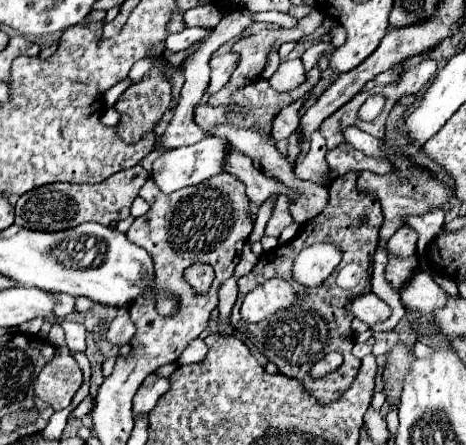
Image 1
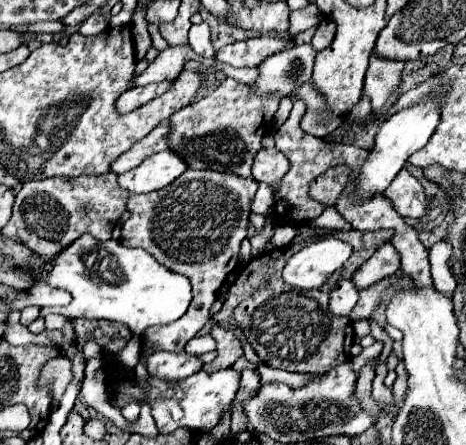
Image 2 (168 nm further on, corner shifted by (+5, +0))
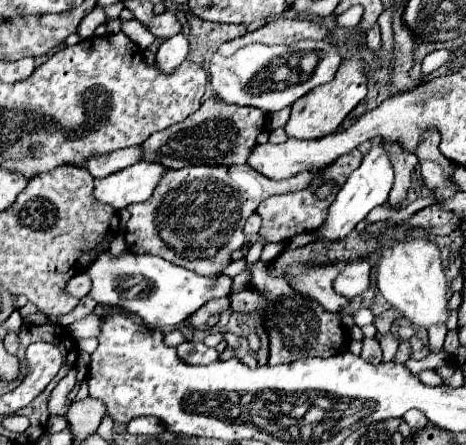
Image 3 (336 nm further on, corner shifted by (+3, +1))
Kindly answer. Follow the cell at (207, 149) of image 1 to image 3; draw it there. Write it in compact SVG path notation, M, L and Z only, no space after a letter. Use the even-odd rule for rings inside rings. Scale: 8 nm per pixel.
M142 160L126 170L120 170L118 174L96 180L94 196L116 210L134 202L146 202L166 172L166 166Z

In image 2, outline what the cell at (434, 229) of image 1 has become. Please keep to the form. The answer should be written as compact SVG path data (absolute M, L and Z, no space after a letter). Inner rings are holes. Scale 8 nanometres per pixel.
M400 171L384 197L402 217L422 217L426 213L426 195L422 185L408 171Z

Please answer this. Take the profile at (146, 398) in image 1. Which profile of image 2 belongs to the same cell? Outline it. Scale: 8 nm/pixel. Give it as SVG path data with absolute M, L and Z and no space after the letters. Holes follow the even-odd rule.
M156 351L146 359L146 369L152 375L166 379L182 379L202 369L202 361L198 355L190 355L186 351Z

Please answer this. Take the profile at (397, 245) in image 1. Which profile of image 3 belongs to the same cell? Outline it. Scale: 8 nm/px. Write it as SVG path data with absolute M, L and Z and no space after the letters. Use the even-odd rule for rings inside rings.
M358 260L342 266L334 282L334 290L338 290L338 294L346 294L348 298L360 296L370 286L370 268L372 264L368 260Z

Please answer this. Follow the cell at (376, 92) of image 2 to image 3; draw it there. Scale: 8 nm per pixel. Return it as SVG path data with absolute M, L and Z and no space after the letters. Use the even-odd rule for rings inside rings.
M378 24L372 26L370 32L366 34L366 44L368 44L368 48L370 48L374 54L382 52L382 36L380 36L380 26L378 26Z

